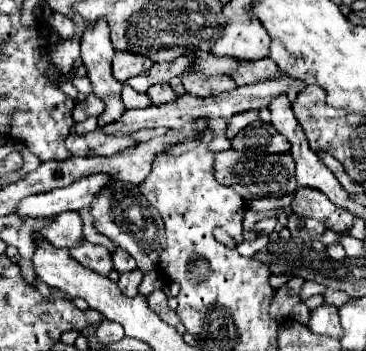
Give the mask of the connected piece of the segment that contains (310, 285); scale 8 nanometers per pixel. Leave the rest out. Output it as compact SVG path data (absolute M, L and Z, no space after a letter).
M305 281L303 289L301 289L301 299L305 301L307 297L319 295L319 293L325 293L325 287L323 287L323 285L319 285L319 283L315 283L315 281Z

